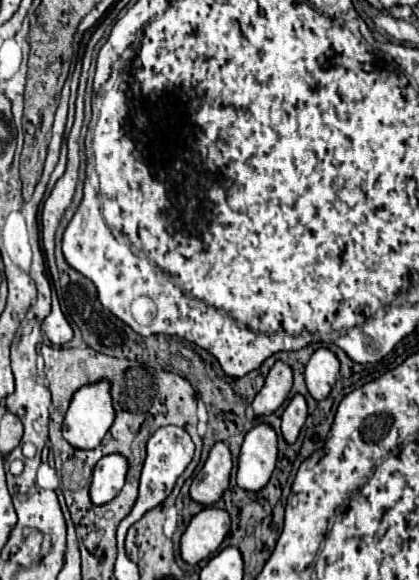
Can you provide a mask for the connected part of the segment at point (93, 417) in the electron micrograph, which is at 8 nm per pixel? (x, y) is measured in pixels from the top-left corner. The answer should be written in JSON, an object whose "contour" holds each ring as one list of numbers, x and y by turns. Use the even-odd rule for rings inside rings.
{"contour":[[99,380,93,384,85,384,73,394,73,400,63,420,63,438,75,448,83,448,83,450,97,448,105,438,107,430,111,428,113,420,115,420,115,410,113,410,113,398,111,398,111,382]]}

